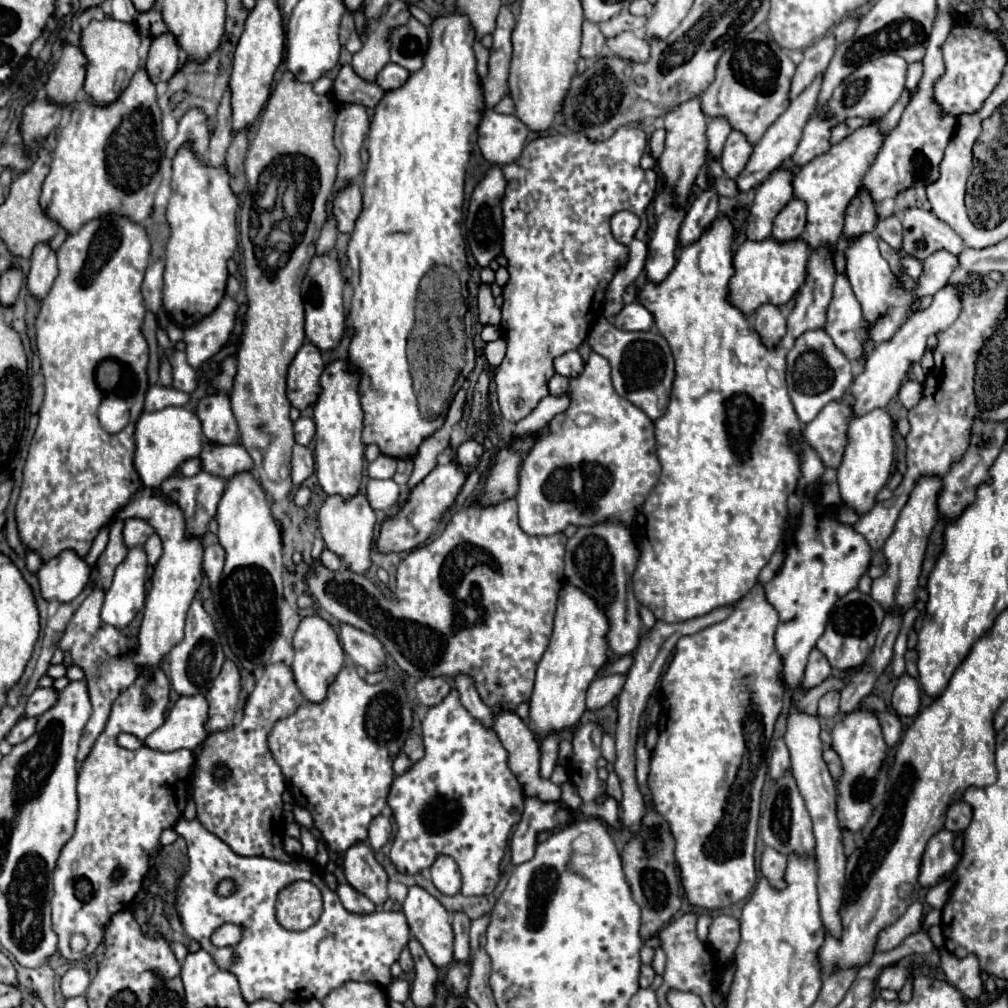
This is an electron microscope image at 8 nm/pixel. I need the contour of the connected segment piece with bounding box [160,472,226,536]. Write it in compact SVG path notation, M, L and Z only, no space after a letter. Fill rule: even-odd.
M200 472L192 478L186 476L170 476L160 484L160 494L168 500L168 502L176 502L184 514L186 514L186 524L188 524L188 534L194 536L204 536L208 530L208 522L216 516L216 506L222 498L226 480L220 476L214 476L210 472Z

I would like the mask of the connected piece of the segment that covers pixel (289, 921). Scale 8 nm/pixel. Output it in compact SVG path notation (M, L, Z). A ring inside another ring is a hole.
M311 882L290 885L278 896L276 916L286 930L306 930L322 914L322 896Z

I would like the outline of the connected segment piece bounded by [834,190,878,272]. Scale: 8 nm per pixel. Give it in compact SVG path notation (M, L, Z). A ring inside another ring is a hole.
M860 190L854 196L854 200L848 204L848 210L846 210L846 224L844 224L844 232L838 242L838 252L834 260L834 266L838 272L844 272L844 250L848 246L848 240L864 232L872 232L876 220L878 220L876 204L874 200L870 200L870 192Z

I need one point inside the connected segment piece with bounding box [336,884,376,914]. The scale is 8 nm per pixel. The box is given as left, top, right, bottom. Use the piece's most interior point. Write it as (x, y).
(352, 899)

